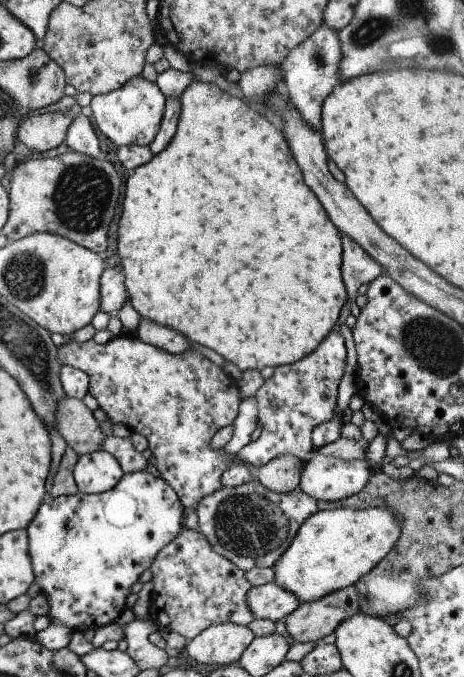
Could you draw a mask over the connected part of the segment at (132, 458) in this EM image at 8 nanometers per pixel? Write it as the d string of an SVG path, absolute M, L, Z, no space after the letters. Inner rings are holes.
M105 437L101 450L107 451L119 463L122 474L145 471L147 462L141 453L137 452L128 437Z

